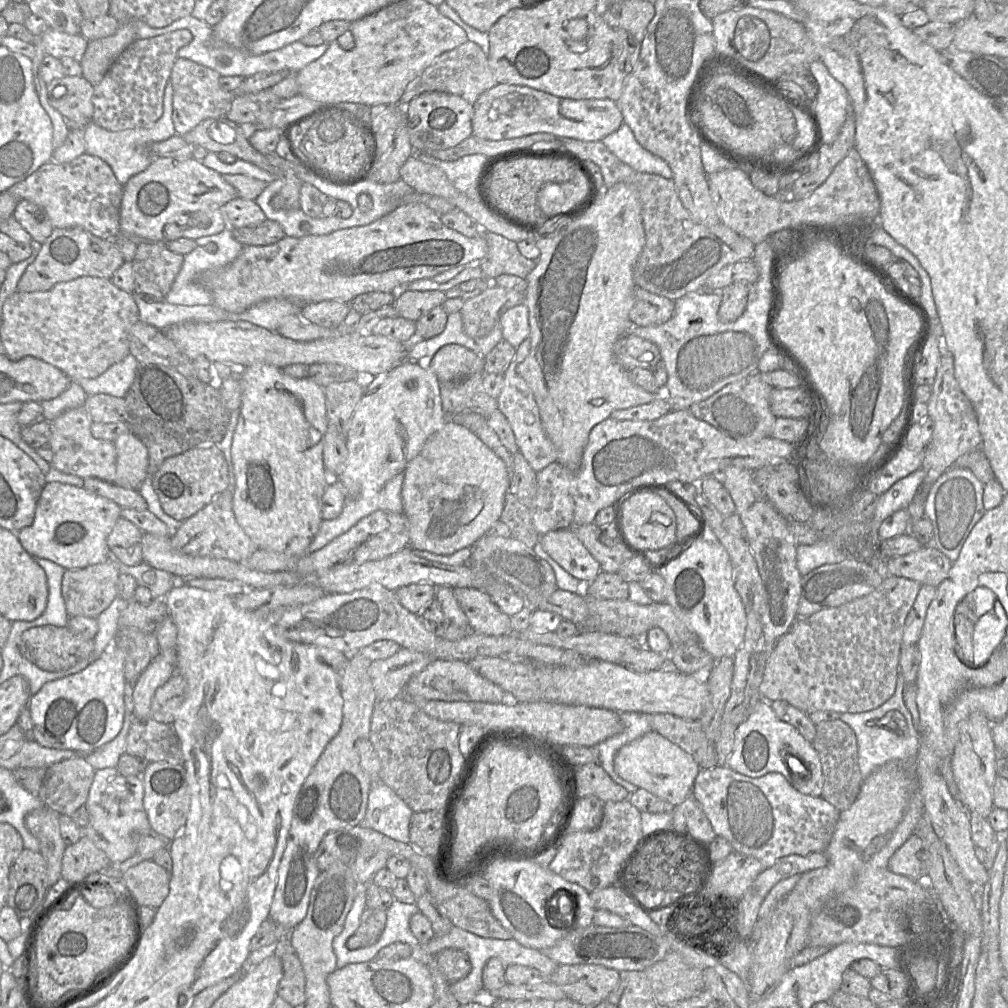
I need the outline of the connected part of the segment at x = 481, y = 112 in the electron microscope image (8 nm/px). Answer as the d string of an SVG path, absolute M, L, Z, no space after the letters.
M498 83L482 93L473 104L472 135L500 141L535 133L550 133L580 141L602 141L624 123L617 103L608 98L582 99L557 97L527 86Z

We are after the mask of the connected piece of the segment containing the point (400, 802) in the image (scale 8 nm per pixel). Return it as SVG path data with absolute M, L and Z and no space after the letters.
M377 781L369 793L366 814L359 825L408 844L413 813L413 810L393 789Z

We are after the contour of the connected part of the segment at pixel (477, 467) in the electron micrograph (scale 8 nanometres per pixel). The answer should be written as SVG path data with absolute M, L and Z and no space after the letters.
M446 419L445 425L427 439L404 471L402 501L409 524L409 546L438 555L451 555L463 548L472 548L500 521L505 495L510 488L510 471L504 461L468 428Z

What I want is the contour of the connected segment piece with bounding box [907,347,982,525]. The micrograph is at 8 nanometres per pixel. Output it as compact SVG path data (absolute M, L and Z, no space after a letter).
M943 347L936 377L931 388L931 397L927 403L927 416L933 422L933 433L929 444L924 449L924 459L921 467L925 472L923 483L907 507L911 525L925 516L925 503L930 489L937 479L952 467L960 456L973 449L980 448L982 441L972 404L955 379L953 356L948 351L944 351Z

